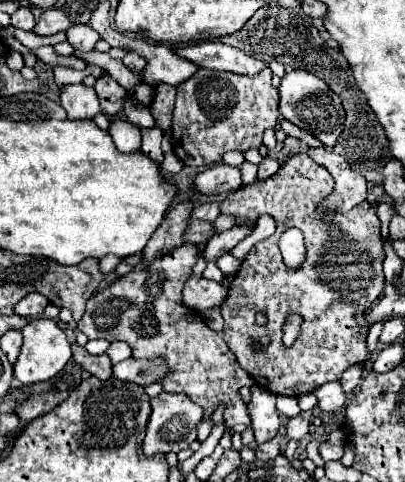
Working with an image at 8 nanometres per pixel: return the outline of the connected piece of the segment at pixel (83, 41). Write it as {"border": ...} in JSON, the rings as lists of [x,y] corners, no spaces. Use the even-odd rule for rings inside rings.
{"border":[[[74,25],[66,35],[68,35],[68,43],[80,51],[94,51],[96,41],[100,39],[100,35],[90,25]]]}

